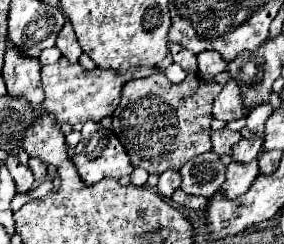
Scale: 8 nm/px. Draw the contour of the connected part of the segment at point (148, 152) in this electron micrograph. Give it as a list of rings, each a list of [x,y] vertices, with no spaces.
[[[163,72],[141,80],[131,80],[121,90],[121,102],[111,116],[113,118],[111,130],[113,134],[117,134],[117,138],[121,138],[121,144],[125,146],[135,168],[143,168],[155,176],[159,176],[165,170],[181,170],[185,162],[211,150],[211,140],[209,140],[211,120],[213,120],[211,106],[219,92],[221,92],[219,84],[201,82],[197,74],[187,74],[187,78],[181,84],[169,82]]]

